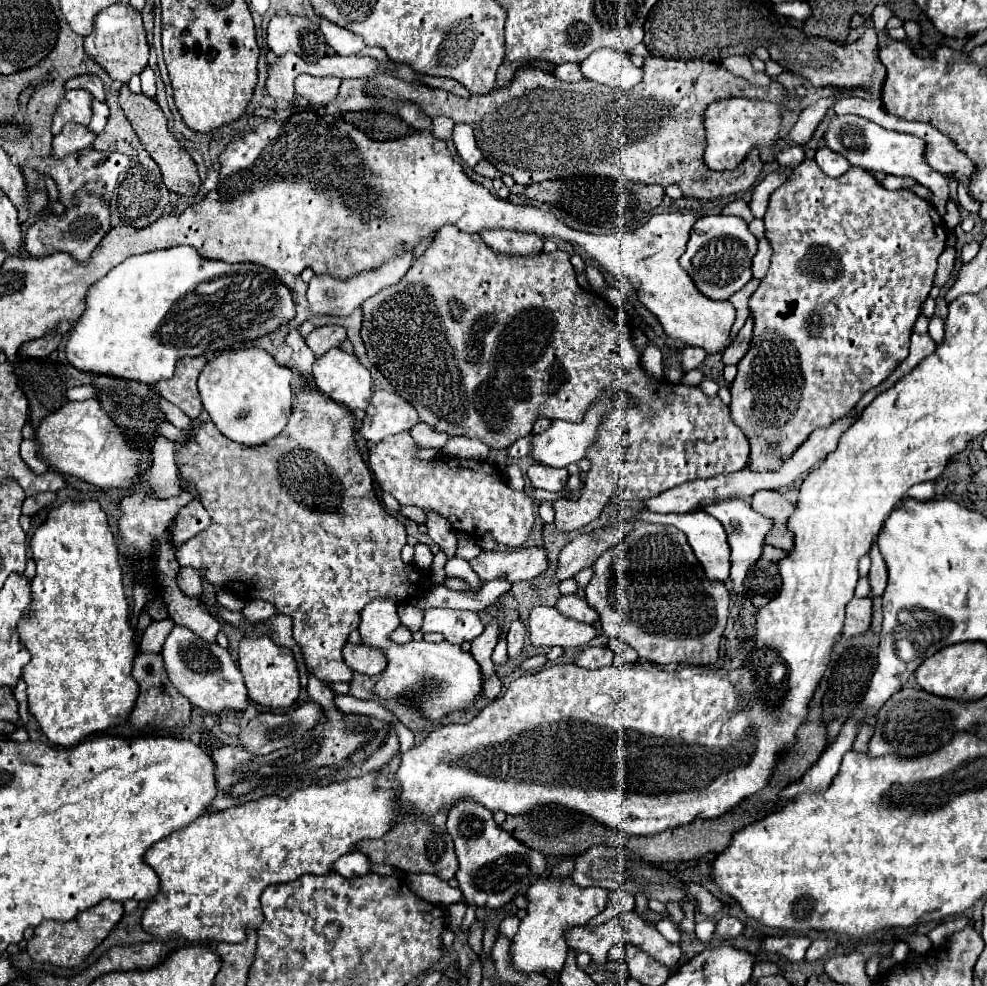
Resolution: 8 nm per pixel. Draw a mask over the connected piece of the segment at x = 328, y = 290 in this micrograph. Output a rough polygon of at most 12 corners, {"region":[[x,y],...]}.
{"region":[[414,256],[338,282],[314,276],[308,302],[314,314],[350,316],[364,300],[394,286]]}

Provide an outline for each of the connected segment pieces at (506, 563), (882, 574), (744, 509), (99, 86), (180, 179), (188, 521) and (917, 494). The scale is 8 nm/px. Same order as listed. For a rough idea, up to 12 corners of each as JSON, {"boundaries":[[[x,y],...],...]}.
{"boundaries":[[[542,548],[482,550],[470,560],[484,580],[532,580]],[[878,548],[870,550],[870,598],[886,588],[886,564]],[[748,502],[706,506],[728,532],[734,590],[760,558],[764,536],[772,528]],[[78,76],[66,90],[84,88],[96,100],[106,102],[104,84],[98,76]],[[122,84],[118,100],[164,186],[194,196],[196,164],[146,94]],[[200,501],[180,511],[172,526],[172,544],[184,542],[211,524]],[[922,482],[908,490],[904,498],[932,500],[934,482]]]}

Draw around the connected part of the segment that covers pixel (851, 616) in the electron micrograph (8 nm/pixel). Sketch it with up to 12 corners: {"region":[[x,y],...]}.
{"region":[[852,598],[846,606],[844,636],[868,632],[872,600]]}

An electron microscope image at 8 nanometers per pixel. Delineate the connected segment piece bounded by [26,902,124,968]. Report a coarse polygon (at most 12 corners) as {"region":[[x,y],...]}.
{"region":[[100,902],[74,922],[44,922],[28,942],[36,962],[80,966],[124,916]]}

